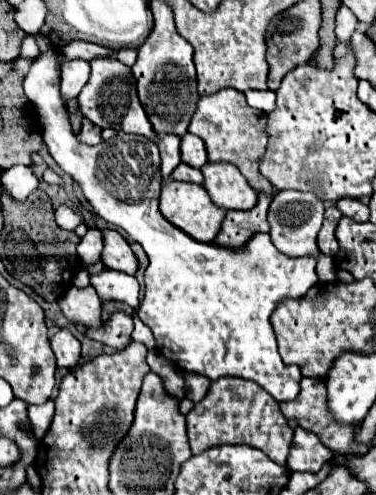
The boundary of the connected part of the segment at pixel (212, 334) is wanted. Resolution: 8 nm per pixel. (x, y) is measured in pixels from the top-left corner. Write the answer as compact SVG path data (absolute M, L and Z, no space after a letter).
M56 52L40 54L28 76L24 78L24 92L34 104L40 122L42 122L42 138L48 146L50 156L58 162L58 166L70 174L80 186L94 212L102 216L106 222L122 226L128 236L142 244L144 252L150 258L150 264L144 274L144 300L138 308L138 318L152 330L156 338L156 349L184 372L200 374L210 380L218 380L222 376L238 376L244 380L252 380L262 386L268 394L272 394L278 402L290 402L300 392L300 368L286 366L276 348L276 336L270 324L270 314L284 298L302 298L308 288L318 282L316 276L316 258L286 258L272 242L268 234L256 234L242 250L228 250L214 244L204 244L192 240L188 234L170 226L166 218L162 218L158 210L158 196L162 188L160 176L160 154L154 140L122 134L118 132L114 138L100 142L98 146L86 146L78 142L72 132L72 124L68 120L66 104L60 96L60 80L58 80L58 60Z

